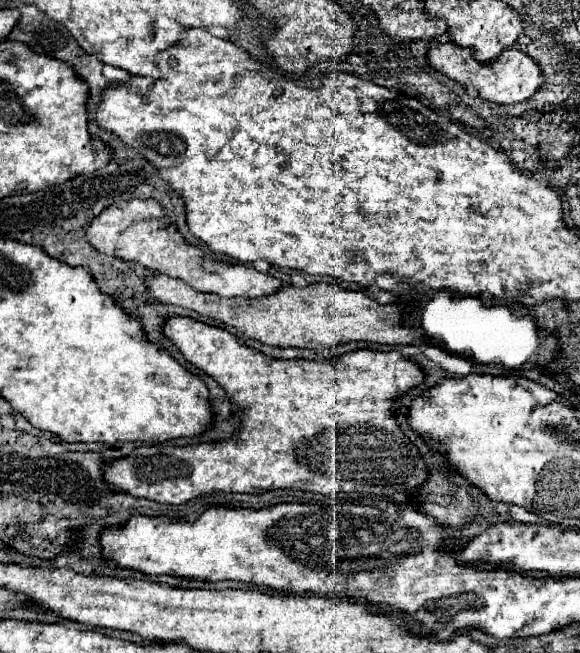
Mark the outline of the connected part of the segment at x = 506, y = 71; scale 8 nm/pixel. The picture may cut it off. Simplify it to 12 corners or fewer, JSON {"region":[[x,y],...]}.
{"region":[[432,42],[438,72],[496,104],[524,102],[540,66],[510,48],[484,64],[470,48]]}

